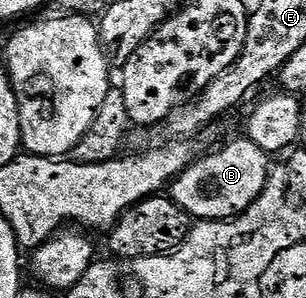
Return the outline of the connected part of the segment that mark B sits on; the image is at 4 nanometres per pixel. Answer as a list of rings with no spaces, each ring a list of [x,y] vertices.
[[[247,139],[233,141],[206,157],[190,160],[189,166],[173,180],[171,196],[184,213],[198,222],[232,221],[259,199],[271,172],[270,154],[263,152]]]

